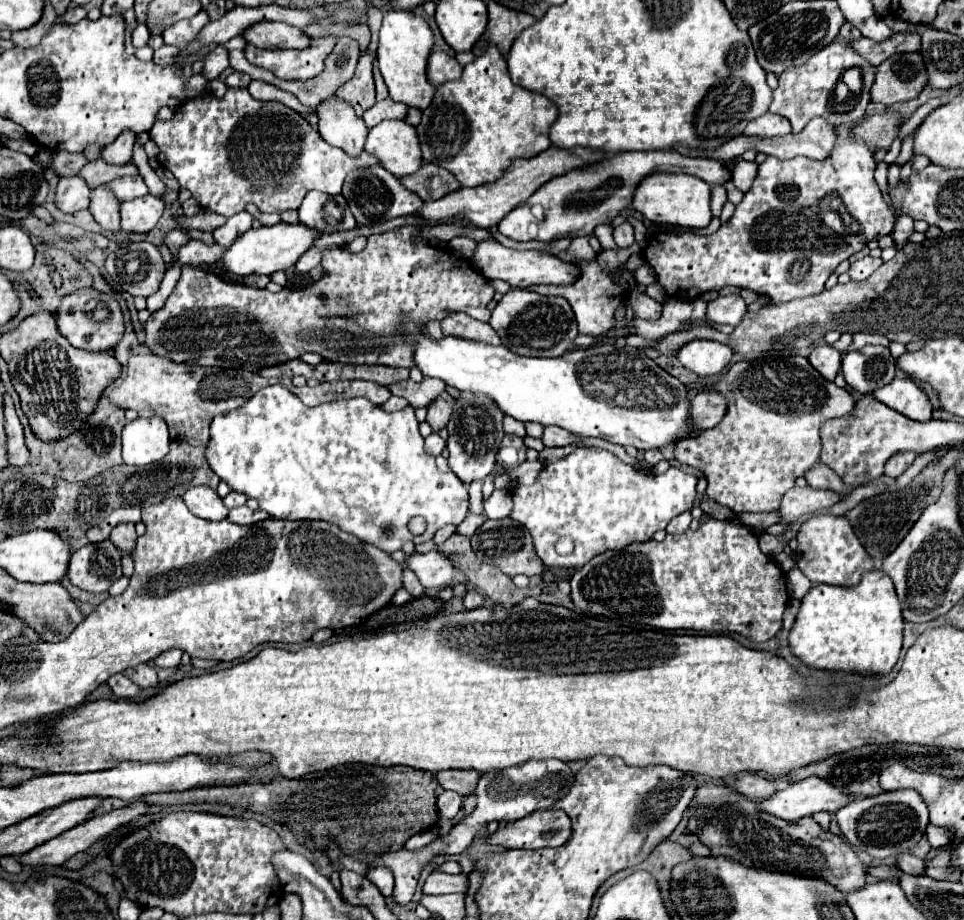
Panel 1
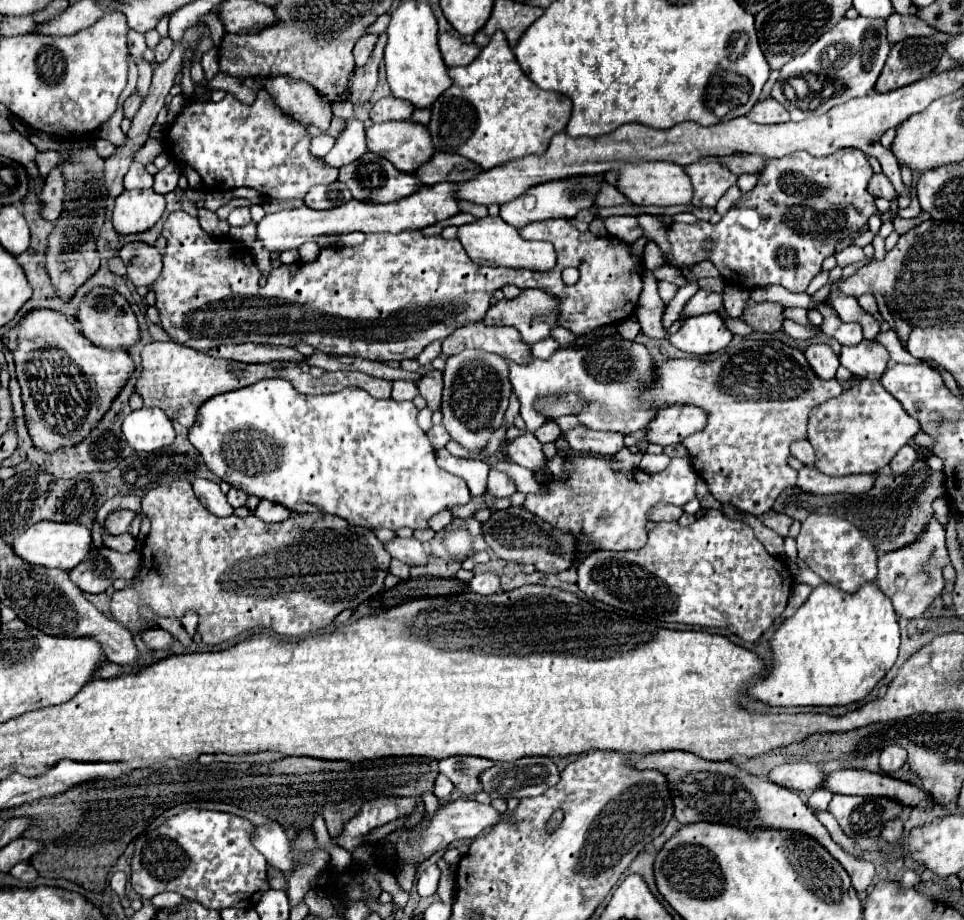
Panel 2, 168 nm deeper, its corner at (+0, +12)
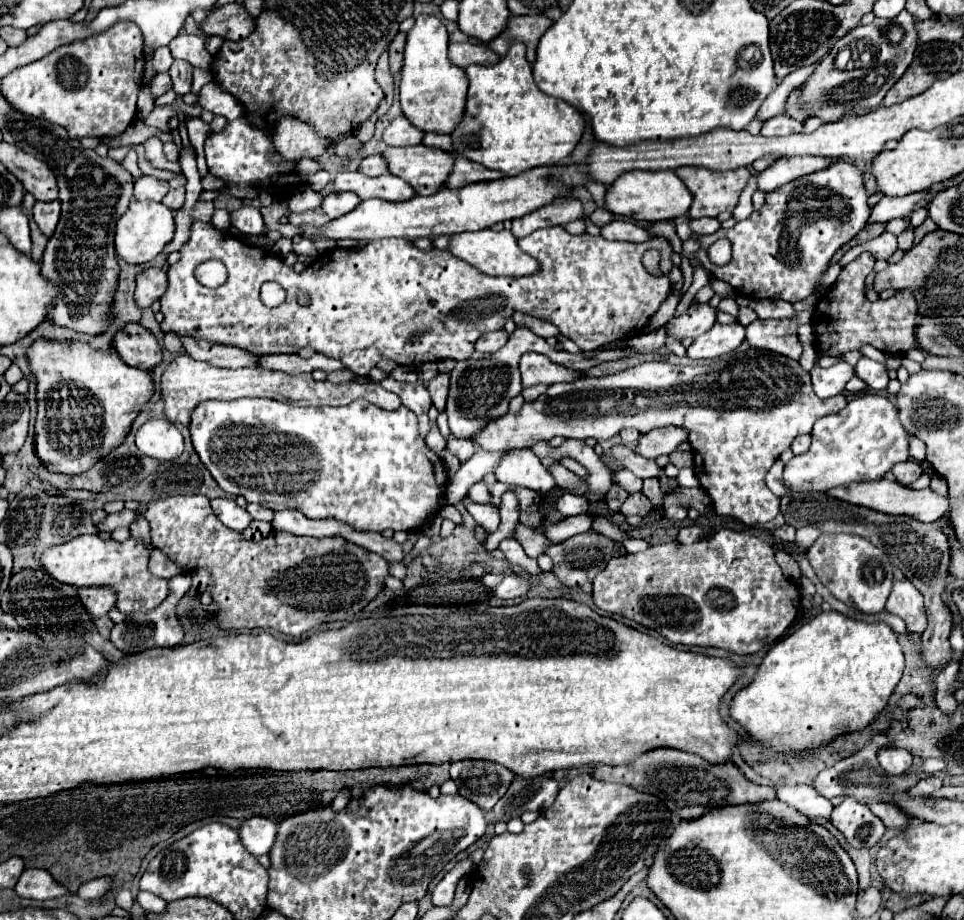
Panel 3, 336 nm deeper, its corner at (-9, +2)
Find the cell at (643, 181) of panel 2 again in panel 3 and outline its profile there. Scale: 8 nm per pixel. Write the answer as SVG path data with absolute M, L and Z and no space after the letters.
M629 171L623 173L605 195L605 209L613 215L631 217L635 221L663 221L685 215L691 207L691 193L675 171Z

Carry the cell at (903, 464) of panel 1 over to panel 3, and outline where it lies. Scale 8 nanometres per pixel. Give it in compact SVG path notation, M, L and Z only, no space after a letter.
M909 459L909 461L897 463L897 465L891 469L891 473L895 475L895 479L897 479L901 485L911 485L913 481L919 479L919 475L921 475L923 471L921 471L921 465L919 465L917 461Z

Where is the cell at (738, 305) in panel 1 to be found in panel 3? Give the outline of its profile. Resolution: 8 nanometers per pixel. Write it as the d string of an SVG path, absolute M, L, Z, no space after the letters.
M709 303L703 305L691 305L683 315L671 319L665 325L667 335L671 335L677 341L683 341L685 337L699 337L705 331L709 331L709 327L713 327L715 323L715 309Z

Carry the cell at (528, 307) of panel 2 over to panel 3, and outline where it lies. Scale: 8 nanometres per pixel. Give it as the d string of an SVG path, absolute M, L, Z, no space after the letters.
M501 329L501 331L491 331L491 333L485 333L477 339L475 343L475 351L481 351L481 353L495 353L499 351L503 345L507 343L507 333Z

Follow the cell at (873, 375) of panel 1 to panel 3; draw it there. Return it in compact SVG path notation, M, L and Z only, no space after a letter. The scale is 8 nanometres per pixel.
M863 357L863 359L857 363L855 373L857 373L857 377L861 377L861 379L863 379L871 389L875 389L875 391L885 389L887 383L889 383L889 377L887 377L885 367L883 367L881 363L873 361L873 359L867 359L867 357Z

